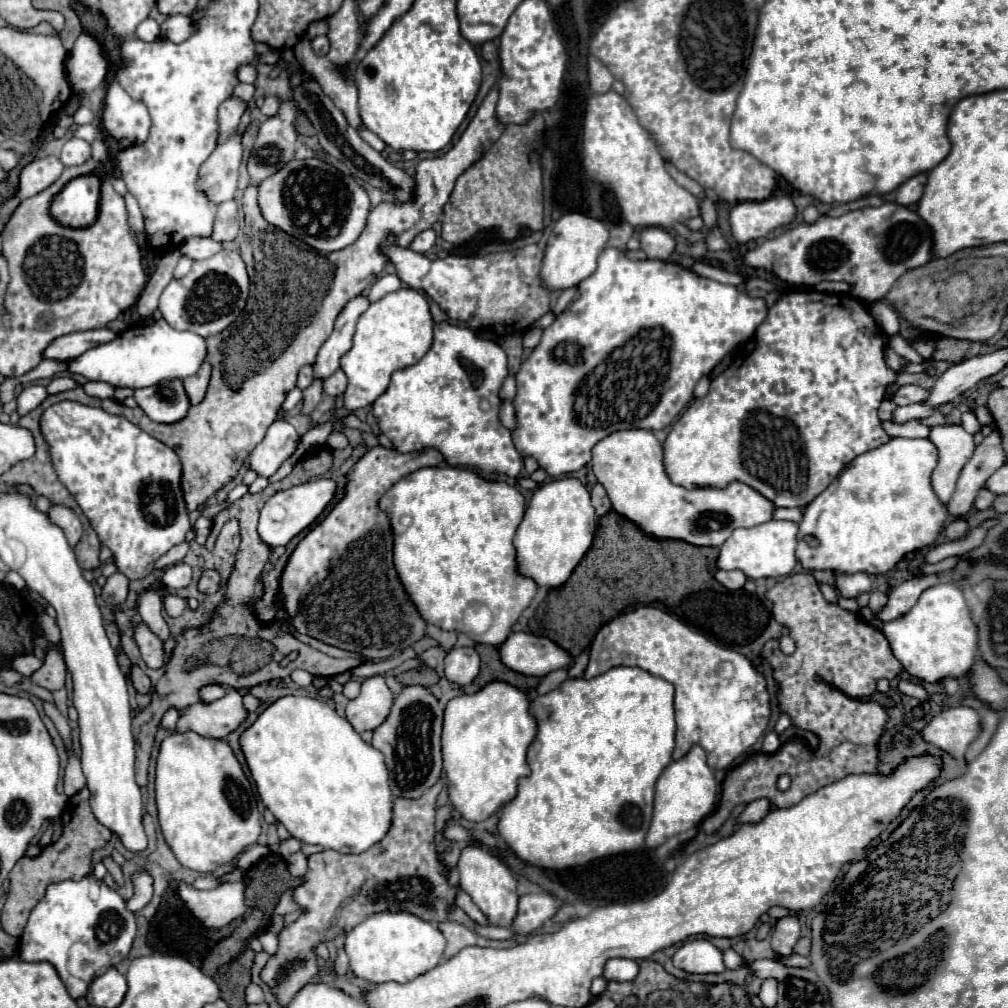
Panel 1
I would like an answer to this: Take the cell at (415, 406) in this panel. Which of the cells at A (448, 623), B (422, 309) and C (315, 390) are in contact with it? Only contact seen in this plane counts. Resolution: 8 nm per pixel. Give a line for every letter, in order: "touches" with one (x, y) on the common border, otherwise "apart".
A: touches (455, 466)
B: touches (406, 366)
C: apart

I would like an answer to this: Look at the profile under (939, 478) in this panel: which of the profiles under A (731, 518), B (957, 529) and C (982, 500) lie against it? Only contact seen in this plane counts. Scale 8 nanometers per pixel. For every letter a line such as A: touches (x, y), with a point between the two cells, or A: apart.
A: apart
B: apart
C: apart

